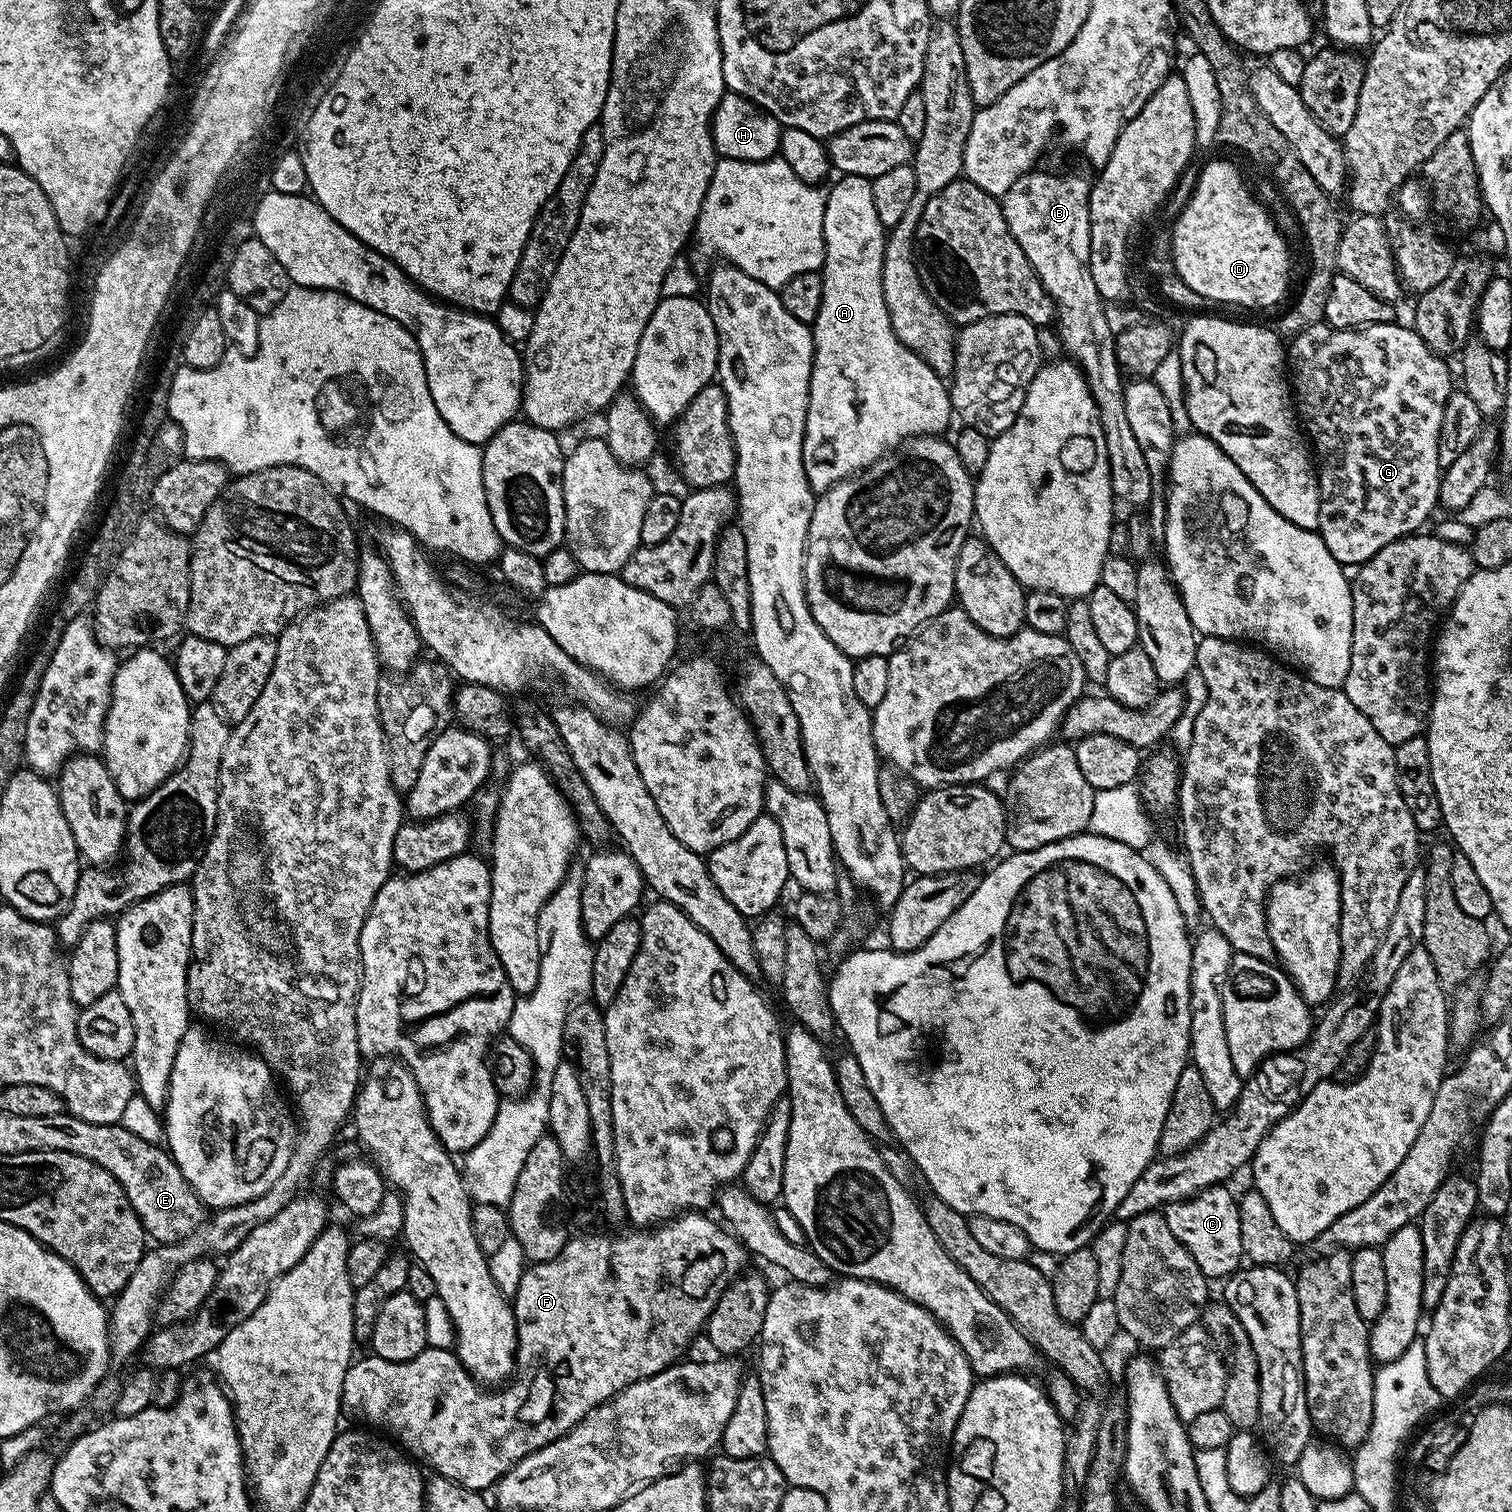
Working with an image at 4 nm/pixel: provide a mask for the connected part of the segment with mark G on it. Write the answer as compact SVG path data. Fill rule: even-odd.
M1400 322L1390 324L1369 324L1363 328L1331 328L1326 323L1318 323L1291 337L1286 348L1286 368L1290 373L1290 391L1294 397L1294 407L1299 423L1314 449L1314 460L1318 465L1320 482L1320 526L1319 533L1326 542L1326 550L1336 561L1343 564L1365 564L1382 546L1421 531L1432 511L1437 511L1439 484L1442 469L1438 462L1438 434L1442 430L1442 414L1446 402L1454 390L1452 372L1447 368L1445 357L1437 356L1422 342L1415 327L1403 328Z

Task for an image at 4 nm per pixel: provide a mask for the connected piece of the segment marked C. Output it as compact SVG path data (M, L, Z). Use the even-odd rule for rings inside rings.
M1228 1186L1207 1188L1188 1200L1164 1205L1162 1211L1166 1226L1170 1226L1174 1238L1178 1238L1178 1242L1190 1250L1204 1276L1227 1278L1241 1267L1245 1255L1242 1250L1242 1234L1238 1230L1238 1200L1235 1195L1232 1197Z

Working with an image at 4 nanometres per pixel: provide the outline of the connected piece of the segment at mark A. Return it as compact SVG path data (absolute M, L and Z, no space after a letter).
M841 175L840 181L831 189L827 189L824 197L824 267L822 269L822 310L818 310L816 323L811 325L814 342L814 358L810 374L810 394L806 410L806 428L802 438L802 466L806 470L806 478L810 482L813 493L819 494L830 490L838 482L849 480L859 472L865 472L876 460L880 460L889 450L909 441L913 436L940 436L954 420L952 398L945 381L918 354L914 354L894 334L890 326L890 314L886 310L886 298L882 294L882 258L886 229L878 222L878 210L874 210L874 190L872 181L865 176Z

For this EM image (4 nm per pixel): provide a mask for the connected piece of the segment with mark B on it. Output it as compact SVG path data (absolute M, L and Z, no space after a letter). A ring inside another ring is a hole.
M1033 170L1025 176L1020 176L1018 182L1014 182L1014 186L1010 186L1008 193L1002 197L1006 226L1010 226L1010 234L1014 234L1018 246L1022 246L1022 254L1030 258L1030 266L1034 266L1042 286L1055 302L1057 317L1054 328L1059 335L1060 344L1067 359L1084 373L1088 389L1096 403L1110 466L1108 486L1111 495L1115 499L1117 496L1122 503L1129 504L1129 509L1140 510L1151 500L1150 473L1145 455L1142 454L1142 449L1130 430L1129 419L1126 418L1126 402L1123 400L1126 380L1116 357L1116 333L1110 330L1109 309L1098 292L1098 286L1094 286L1093 275L1090 272L1090 180L1084 176L1059 176L1056 172L1040 171Z

